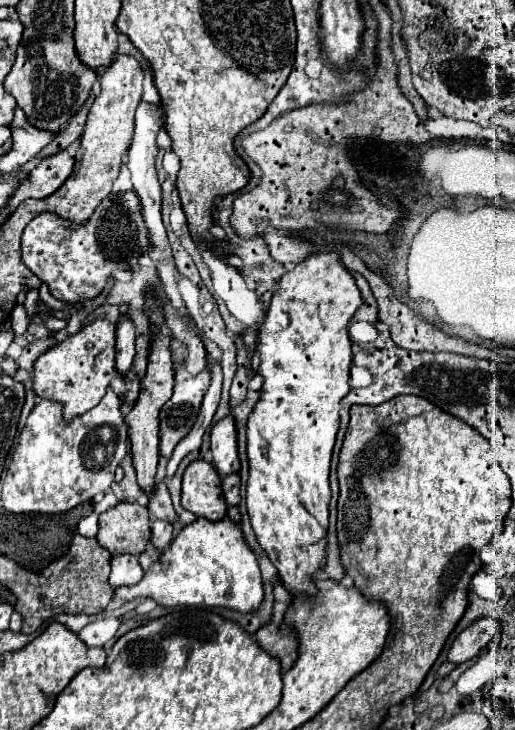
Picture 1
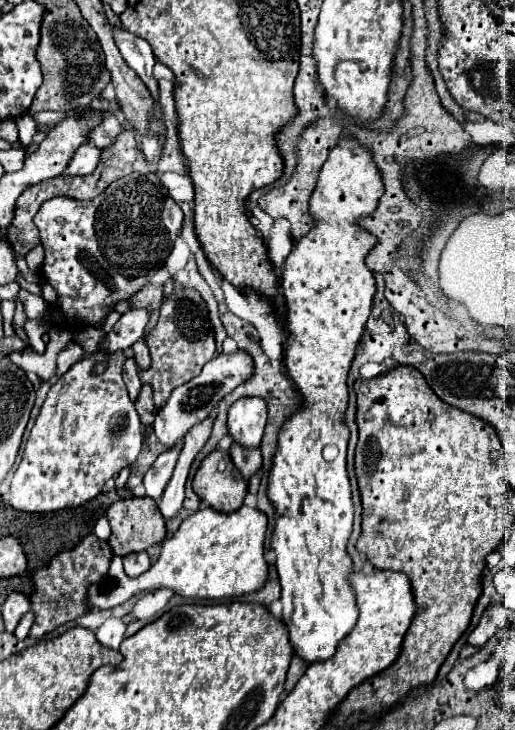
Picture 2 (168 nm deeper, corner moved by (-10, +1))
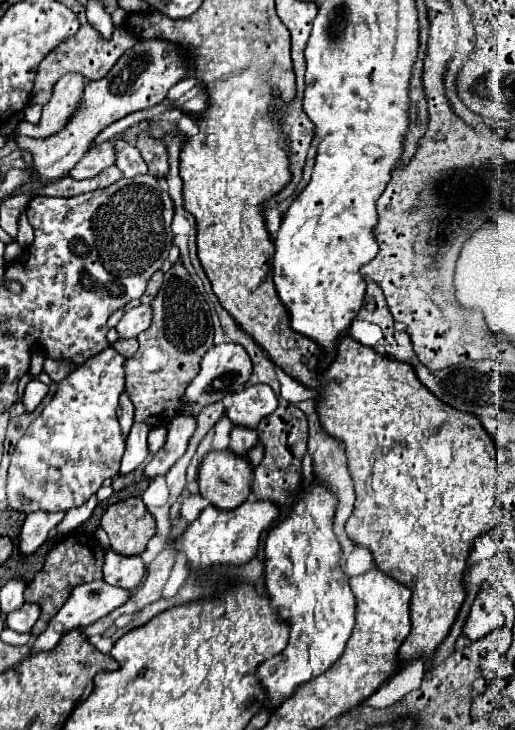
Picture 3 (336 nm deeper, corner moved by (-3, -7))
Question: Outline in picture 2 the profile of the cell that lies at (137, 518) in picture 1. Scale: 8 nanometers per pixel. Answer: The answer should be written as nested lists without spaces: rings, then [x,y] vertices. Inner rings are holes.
[[[132,497],[132,499],[120,499],[106,511],[108,523],[112,527],[112,535],[108,539],[114,555],[128,555],[136,551],[146,551],[148,547],[162,543],[166,529],[164,529],[164,517],[160,515],[158,503],[150,497]]]

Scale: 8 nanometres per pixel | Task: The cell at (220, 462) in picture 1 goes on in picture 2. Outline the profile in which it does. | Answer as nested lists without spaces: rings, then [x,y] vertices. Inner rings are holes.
[[[244,397],[238,399],[228,411],[228,435],[240,447],[258,447],[266,425],[264,399]]]

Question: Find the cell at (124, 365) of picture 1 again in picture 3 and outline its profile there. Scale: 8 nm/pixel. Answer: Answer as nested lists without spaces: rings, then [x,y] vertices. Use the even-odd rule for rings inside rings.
[[[127,393],[121,395],[119,399],[119,409],[117,409],[117,419],[119,419],[119,425],[121,425],[121,431],[127,439],[129,431],[131,431],[131,425],[133,425],[133,403],[129,401]]]

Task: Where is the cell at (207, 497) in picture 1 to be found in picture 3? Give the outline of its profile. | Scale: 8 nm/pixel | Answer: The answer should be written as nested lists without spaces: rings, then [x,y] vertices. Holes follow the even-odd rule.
[[[209,451],[199,469],[199,493],[219,509],[235,509],[251,495],[253,467],[233,451]]]

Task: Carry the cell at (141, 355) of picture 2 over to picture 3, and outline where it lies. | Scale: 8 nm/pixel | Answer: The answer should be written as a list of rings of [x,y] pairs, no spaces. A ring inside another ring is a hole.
[[[119,339],[113,343],[113,347],[121,353],[121,355],[133,355],[137,351],[137,339]]]

